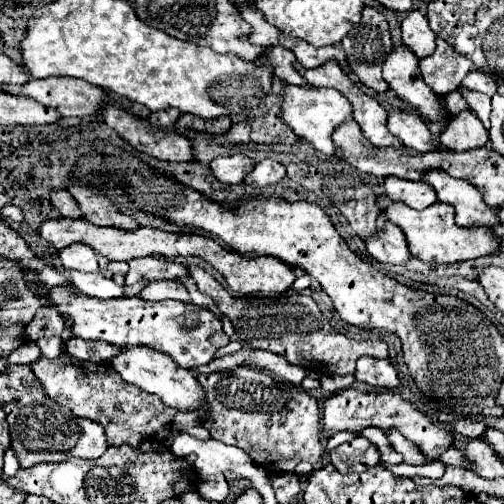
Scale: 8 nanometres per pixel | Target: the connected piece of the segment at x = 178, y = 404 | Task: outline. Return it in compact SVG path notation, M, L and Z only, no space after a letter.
M127 347L127 349L123 349L121 355L117 355L113 359L113 367L127 383L133 383L147 393L159 395L167 407L173 407L173 409L185 411L185 413L197 413L197 425L207 423L209 411L207 411L205 397L203 397L205 389L199 385L193 371L179 367L169 355L163 355L151 347Z

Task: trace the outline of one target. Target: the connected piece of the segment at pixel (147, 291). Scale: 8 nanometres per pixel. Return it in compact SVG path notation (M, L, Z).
M153 281L153 283L149 283L149 287L145 287L139 293L139 297L149 299L149 301L177 299L177 301L183 301L183 303L191 303L189 291L179 281Z

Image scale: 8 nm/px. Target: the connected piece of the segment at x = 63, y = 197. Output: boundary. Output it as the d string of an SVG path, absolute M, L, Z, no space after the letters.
M53 191L51 193L51 203L59 211L61 217L67 217L67 219L81 219L83 217L75 197L71 197L69 191Z

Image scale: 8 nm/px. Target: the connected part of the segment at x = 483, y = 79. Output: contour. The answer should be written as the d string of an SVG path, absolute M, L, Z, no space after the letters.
M471 71L463 83L461 83L463 89L469 89L469 91L479 91L479 93L485 93L489 97L495 95L497 91L497 79L493 75L487 75L483 71Z

